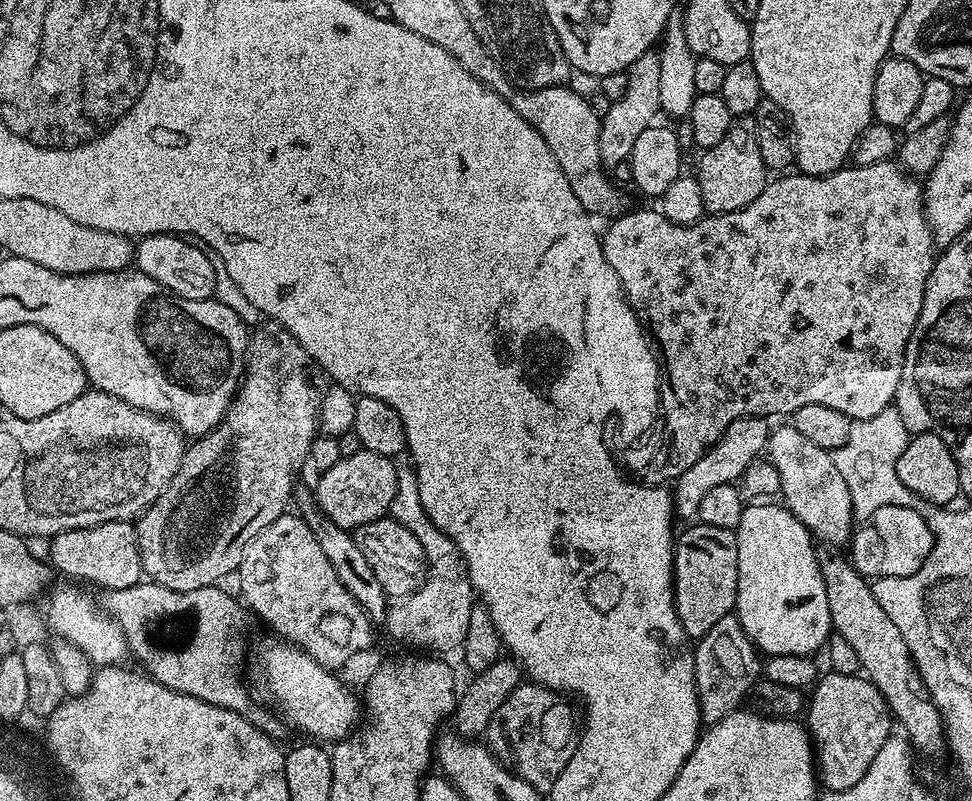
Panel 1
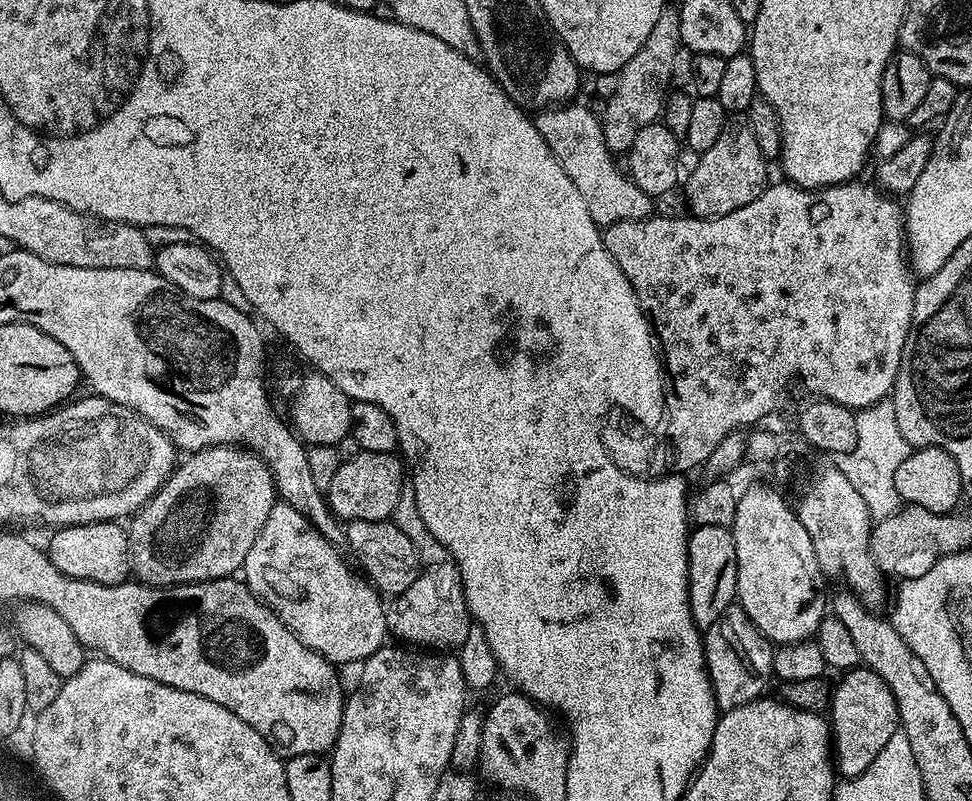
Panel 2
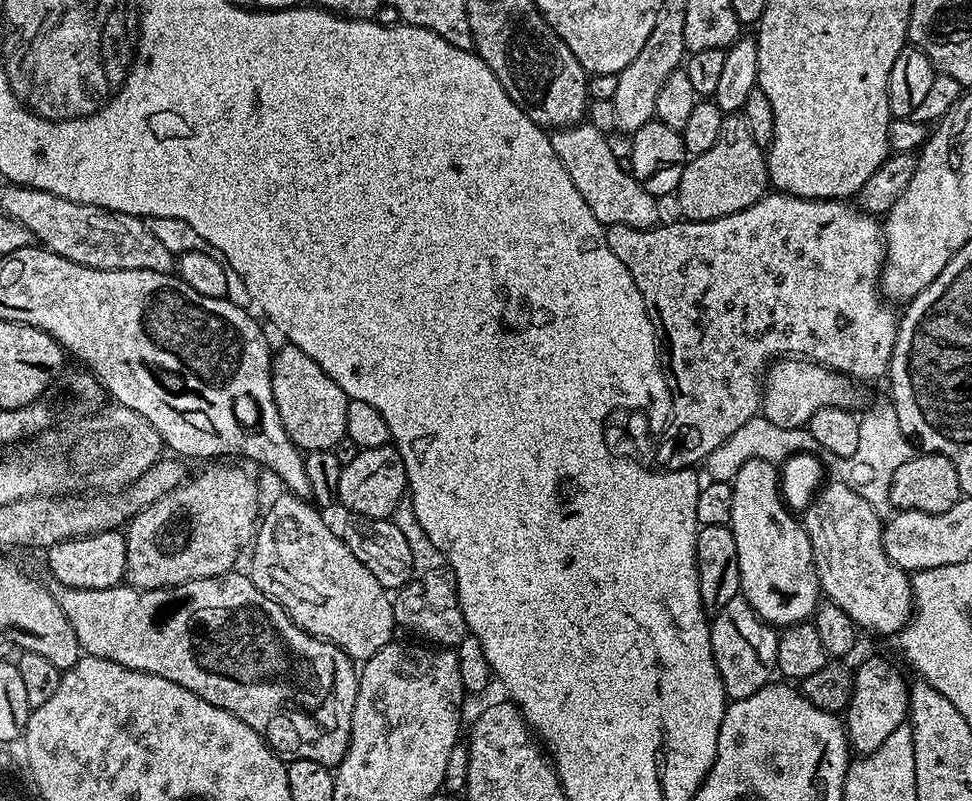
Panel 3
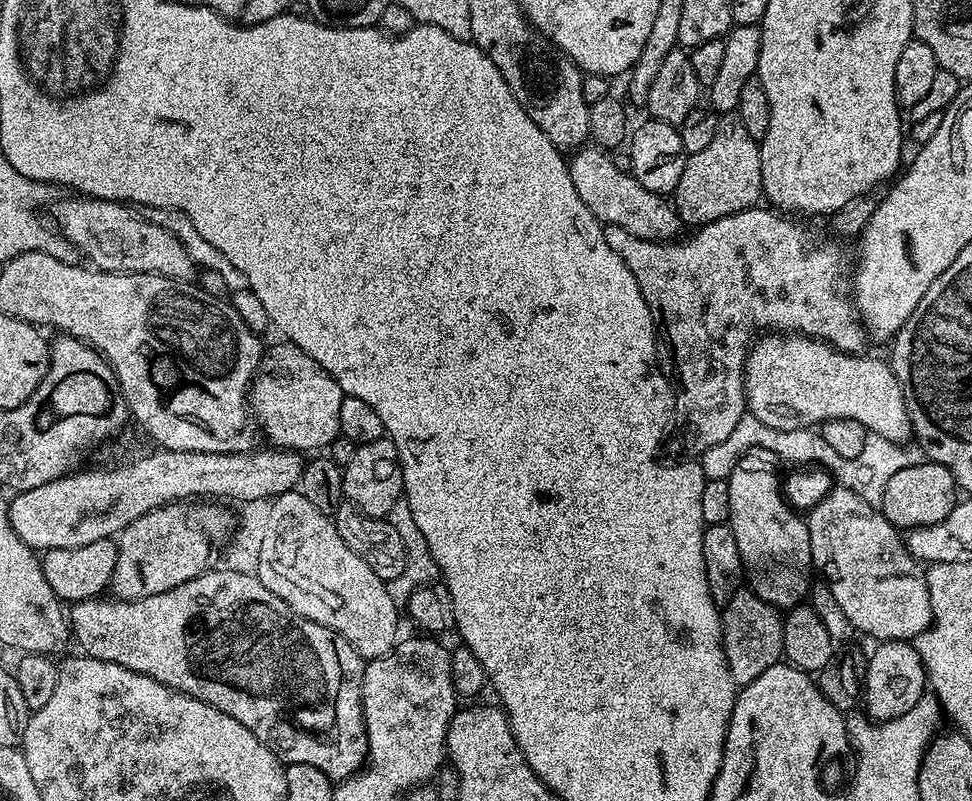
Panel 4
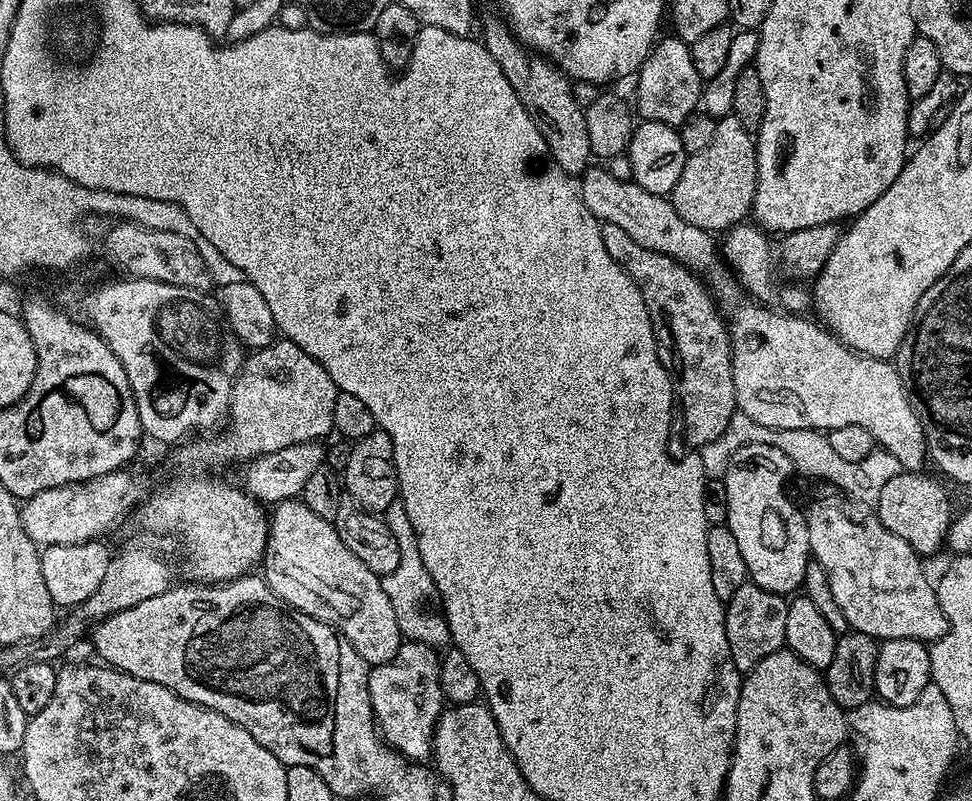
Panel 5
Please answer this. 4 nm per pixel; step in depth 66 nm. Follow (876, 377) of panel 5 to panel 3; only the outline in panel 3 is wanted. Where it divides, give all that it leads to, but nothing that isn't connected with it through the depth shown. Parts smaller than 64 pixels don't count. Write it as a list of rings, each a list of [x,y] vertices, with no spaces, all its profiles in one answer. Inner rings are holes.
[[[589,122],[573,124],[571,128],[556,130],[551,133],[554,154],[566,166],[570,182],[578,186],[578,194],[586,198],[590,214],[598,218],[602,225],[621,224],[635,228],[655,228],[657,197],[654,197],[632,177],[631,171],[620,169],[620,160],[612,153],[608,145],[608,136]],[[780,358],[769,367],[762,381],[762,415],[780,427],[803,428],[815,412],[830,406],[838,408],[855,409],[856,399],[860,392],[856,388],[852,377],[844,375],[842,372],[835,372],[832,368],[823,368],[821,364],[815,364],[813,360],[803,358]]]

